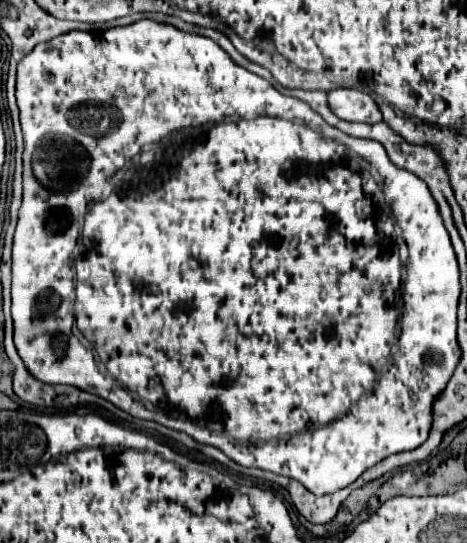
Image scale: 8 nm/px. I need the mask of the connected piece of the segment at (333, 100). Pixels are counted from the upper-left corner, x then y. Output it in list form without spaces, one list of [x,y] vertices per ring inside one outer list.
[[[333,88],[327,92],[327,104],[335,116],[349,122],[377,124],[381,122],[381,112],[371,96],[351,90],[351,88]]]

